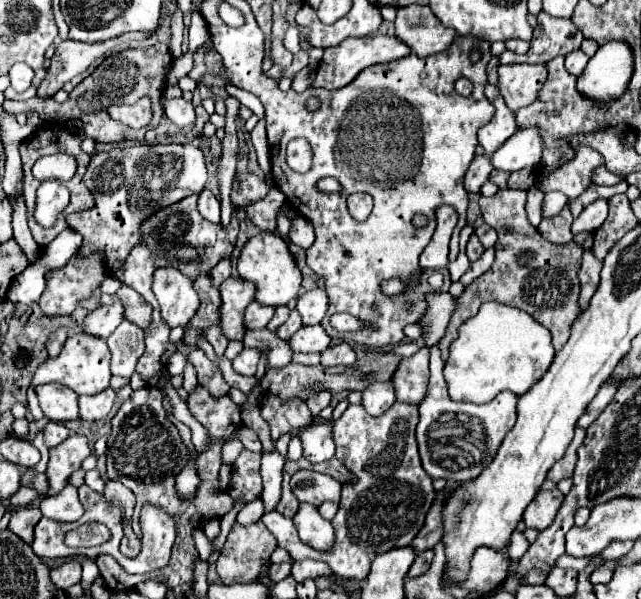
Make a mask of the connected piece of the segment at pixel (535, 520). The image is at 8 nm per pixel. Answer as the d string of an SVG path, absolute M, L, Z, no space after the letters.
M553 488L553 490L543 490L539 492L533 502L527 506L523 520L527 524L527 528L535 528L535 530L545 530L551 526L551 522L555 520L555 514L563 502L563 494Z

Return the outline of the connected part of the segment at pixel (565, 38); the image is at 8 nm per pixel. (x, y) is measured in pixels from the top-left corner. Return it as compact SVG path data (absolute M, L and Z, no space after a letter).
M539 12L537 20L539 24L535 26L529 52L523 56L517 56L505 50L499 56L501 64L513 64L513 62L541 64L581 48L583 34L579 34L579 30L575 30L575 24L571 24L567 18L553 18L547 12Z

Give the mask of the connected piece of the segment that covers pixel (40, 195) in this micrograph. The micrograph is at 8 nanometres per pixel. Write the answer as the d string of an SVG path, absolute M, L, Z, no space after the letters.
M48 180L48 186L40 186L36 192L35 220L43 228L51 228L59 214L69 204L69 190L65 184Z

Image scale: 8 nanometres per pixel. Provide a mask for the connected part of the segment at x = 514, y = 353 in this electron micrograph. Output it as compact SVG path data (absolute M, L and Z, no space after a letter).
M487 302L479 308L479 312L473 318L469 318L459 326L459 336L449 346L449 356L443 368L443 376L447 380L447 390L453 400L487 404L493 400L493 396L497 396L503 390L511 390L517 396L525 394L549 370L553 356L555 350L551 346L551 334L545 330L545 326L535 322L527 312L519 308Z

